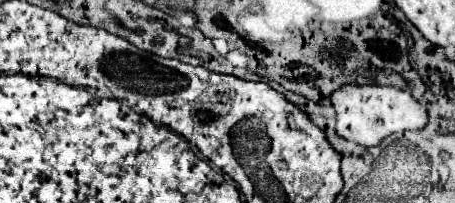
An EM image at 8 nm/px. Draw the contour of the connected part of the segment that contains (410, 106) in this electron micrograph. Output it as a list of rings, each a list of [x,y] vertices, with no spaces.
[[[343,85],[331,93],[331,105],[335,109],[339,135],[363,147],[379,145],[379,141],[395,131],[425,129],[429,123],[425,105],[415,101],[409,91],[395,85]]]

